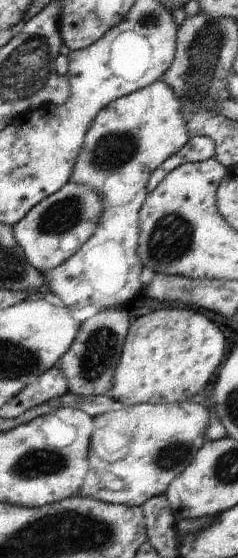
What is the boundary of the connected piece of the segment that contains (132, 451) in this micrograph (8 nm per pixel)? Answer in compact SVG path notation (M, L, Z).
M175 402L170 404L137 404L123 406L120 410L106 412L93 417L94 432L90 438L89 472L84 478L80 494L84 498L95 498L105 503L116 503L124 506L141 507L154 496L164 495L172 480L190 466L196 452L207 441L204 432L210 422L211 403Z

